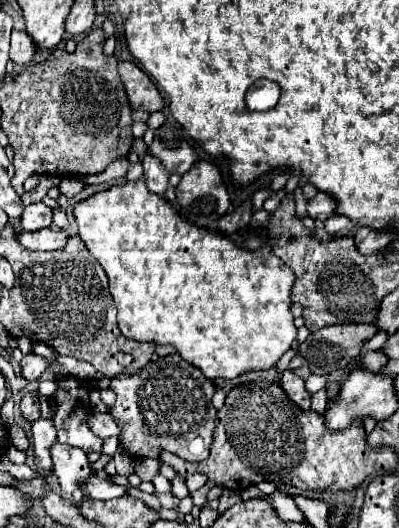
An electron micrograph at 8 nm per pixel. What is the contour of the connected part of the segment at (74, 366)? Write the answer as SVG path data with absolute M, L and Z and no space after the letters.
M57 354L56 361L67 368L70 375L75 376L80 380L91 380L96 374L95 368L90 363L77 360L73 357Z

